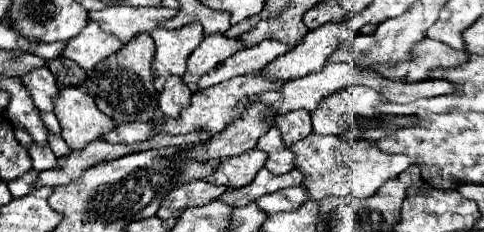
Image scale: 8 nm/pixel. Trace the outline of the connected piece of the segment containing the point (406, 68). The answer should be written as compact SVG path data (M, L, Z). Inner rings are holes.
M425 38L415 46L415 58L413 62L399 64L399 66L379 66L377 72L389 80L399 82L421 82L429 80L431 70L435 68L455 68L467 60L465 50L453 50L437 40Z

